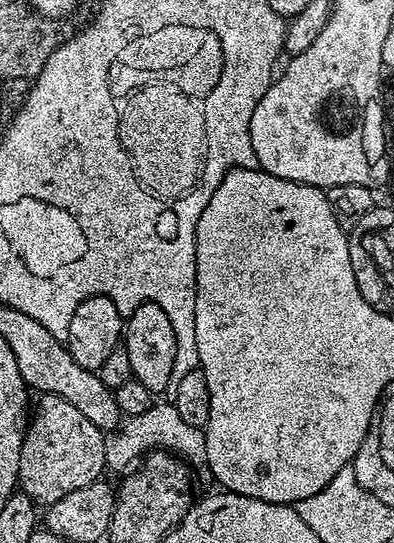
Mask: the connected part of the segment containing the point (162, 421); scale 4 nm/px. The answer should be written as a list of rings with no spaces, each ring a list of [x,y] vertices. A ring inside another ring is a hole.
[[[169,400],[154,401],[151,409],[146,413],[126,417],[115,431],[105,436],[106,469],[110,473],[112,471],[124,473],[154,450],[168,450],[180,454],[194,469],[206,467],[204,429],[188,425]]]

